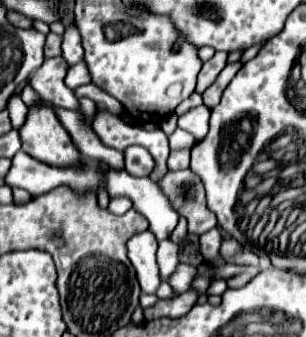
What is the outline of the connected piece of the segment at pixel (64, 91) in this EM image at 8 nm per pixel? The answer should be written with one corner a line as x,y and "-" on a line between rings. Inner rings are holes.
62,56
44,60
44,64
34,72
38,74
38,96
52,106
78,110
78,98
64,84
68,68
70,66

